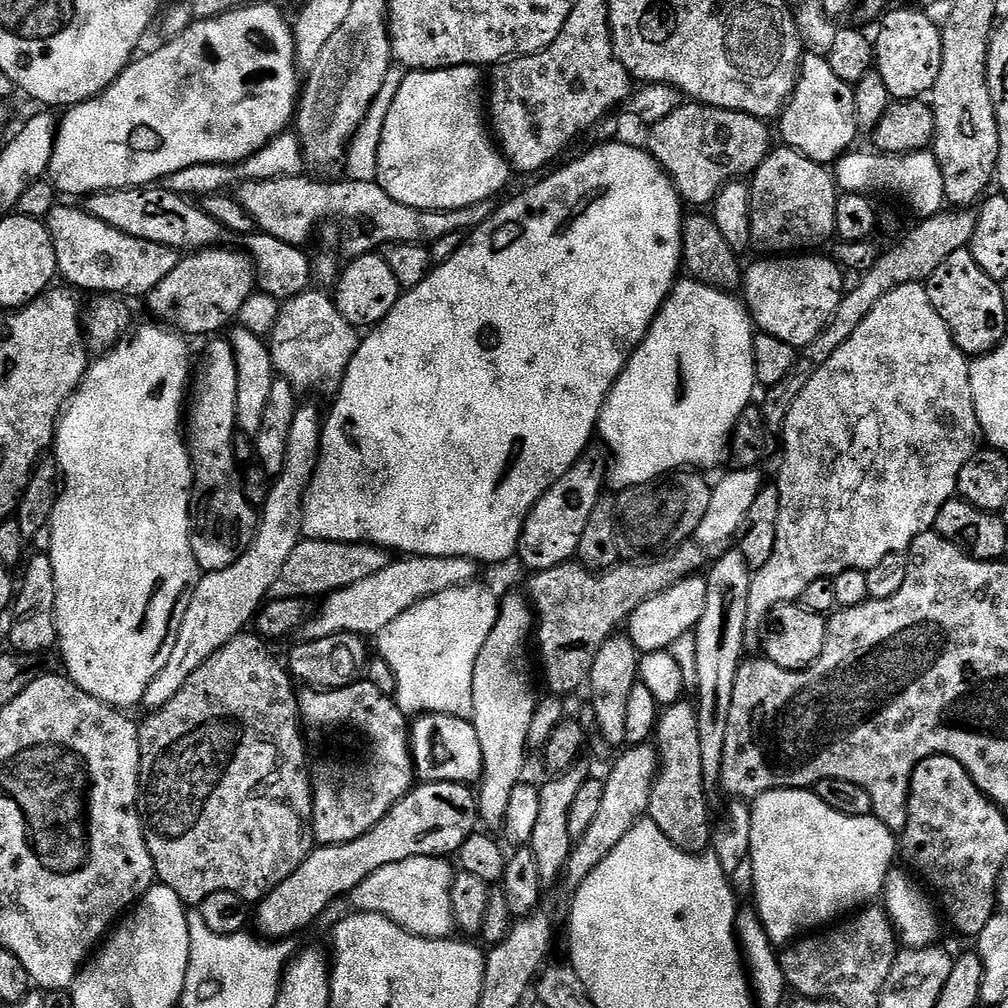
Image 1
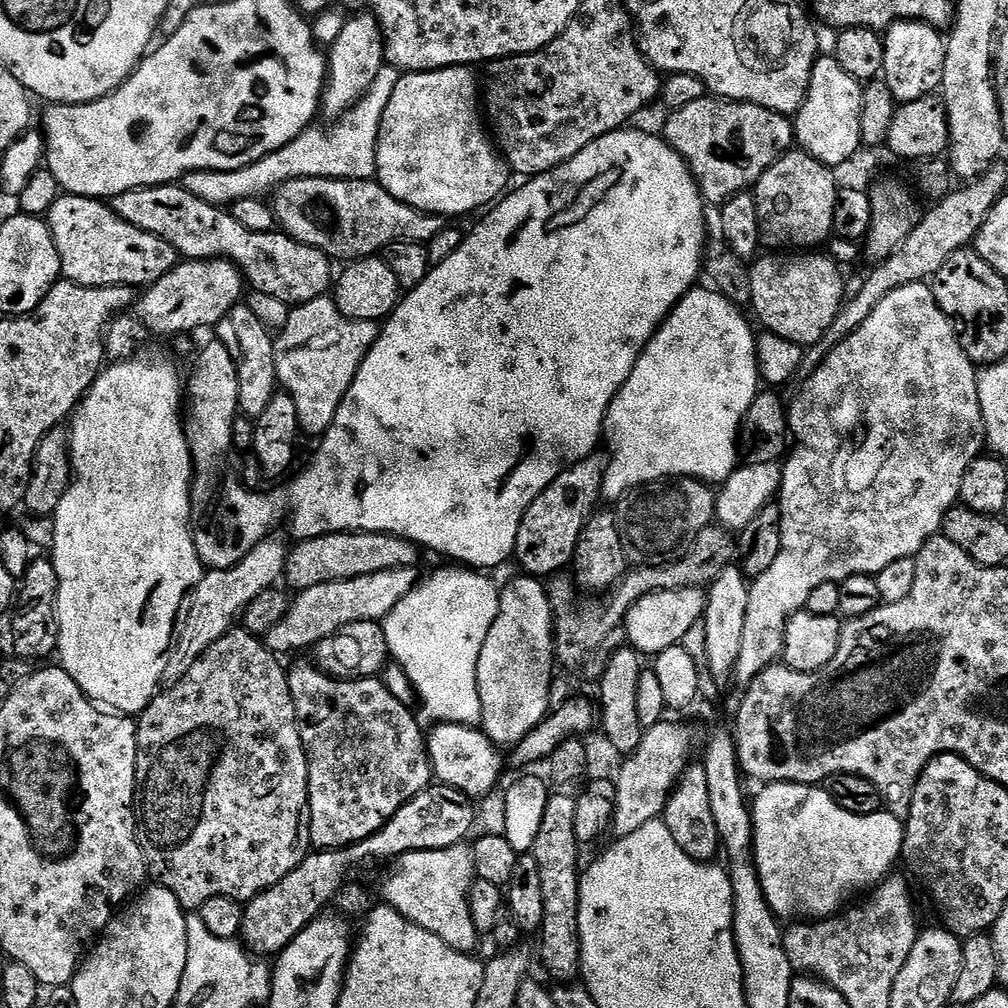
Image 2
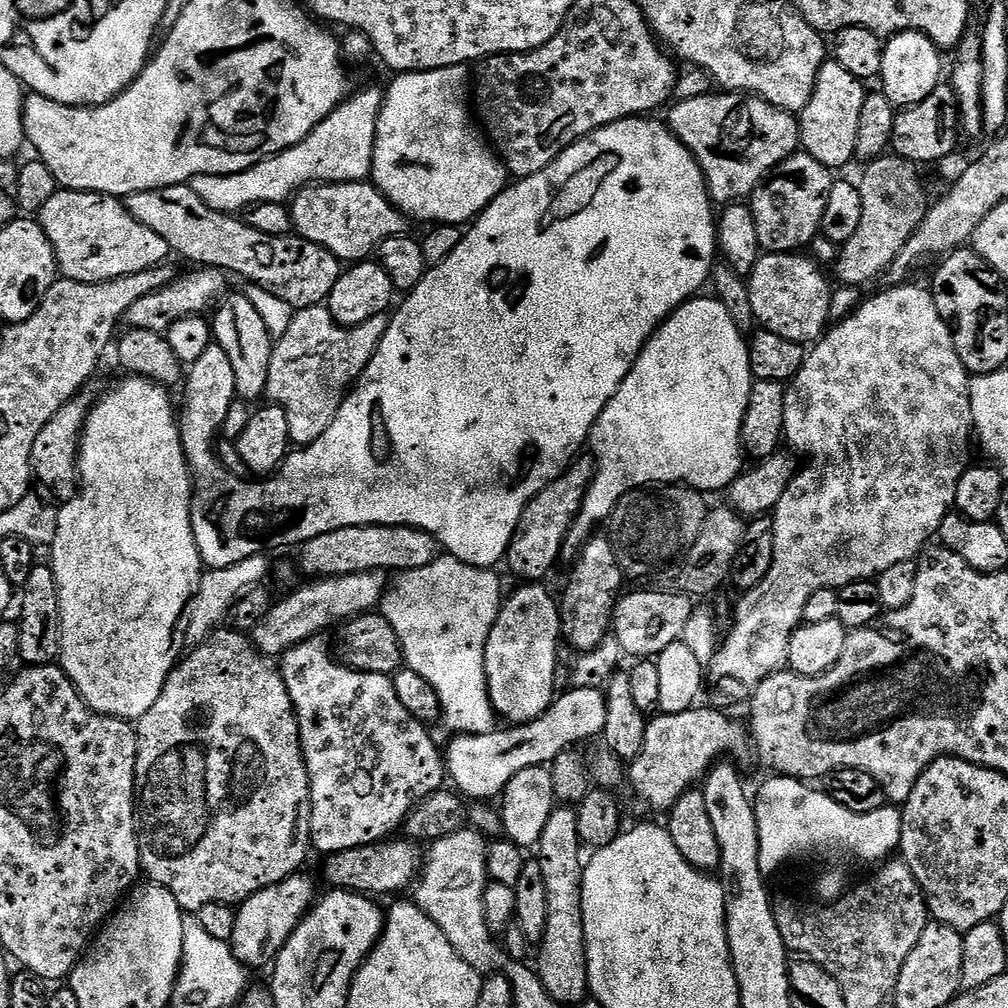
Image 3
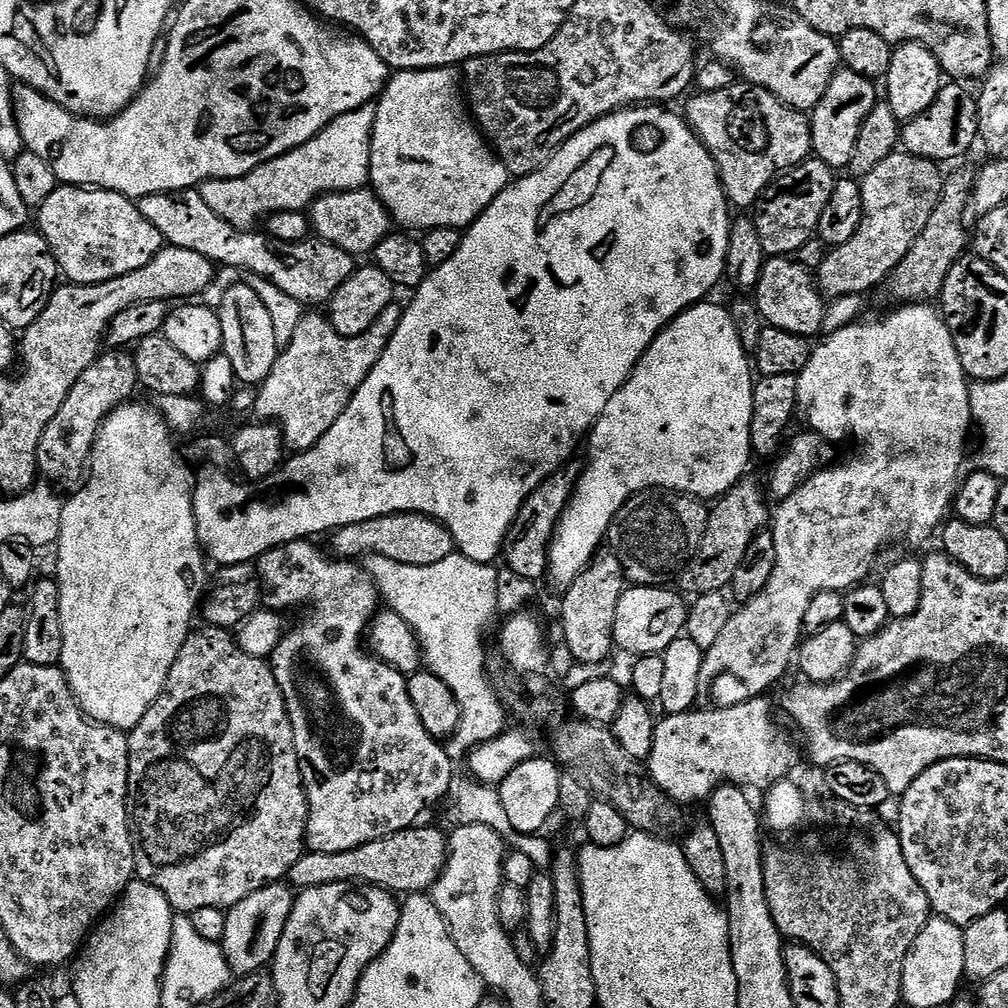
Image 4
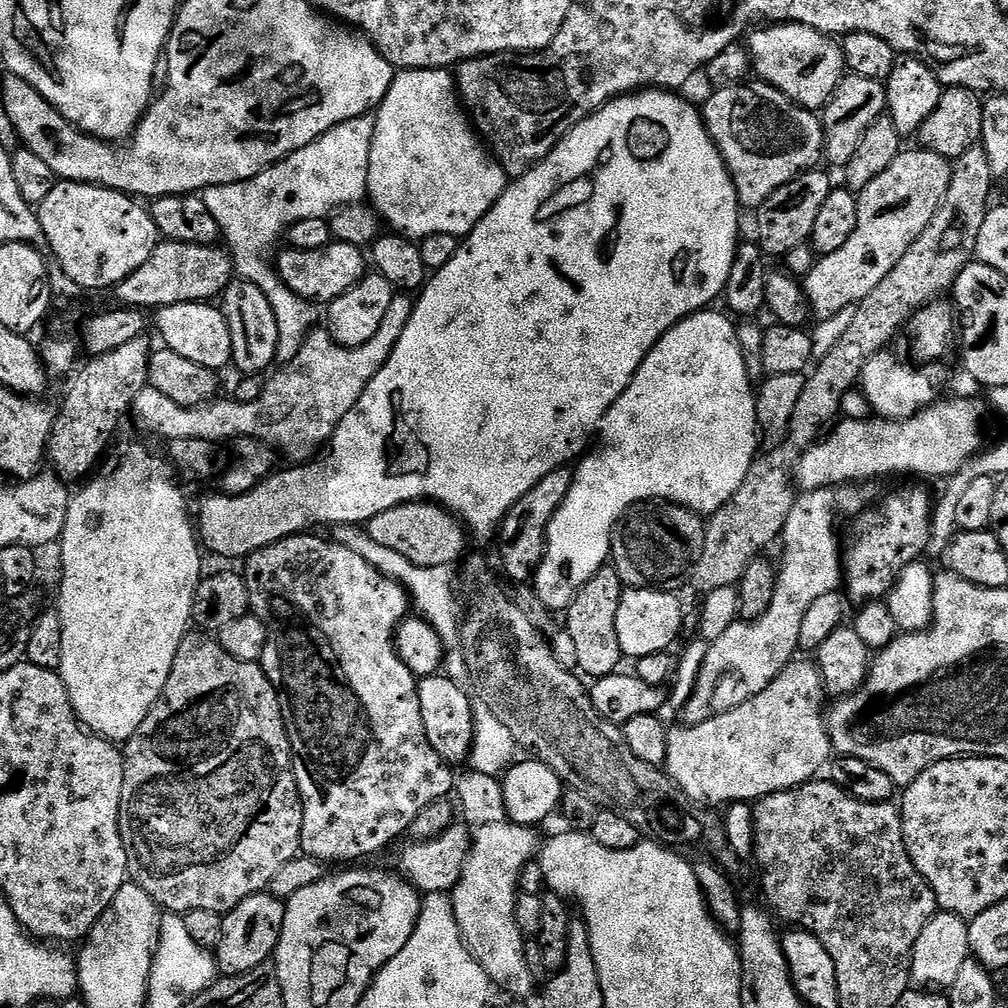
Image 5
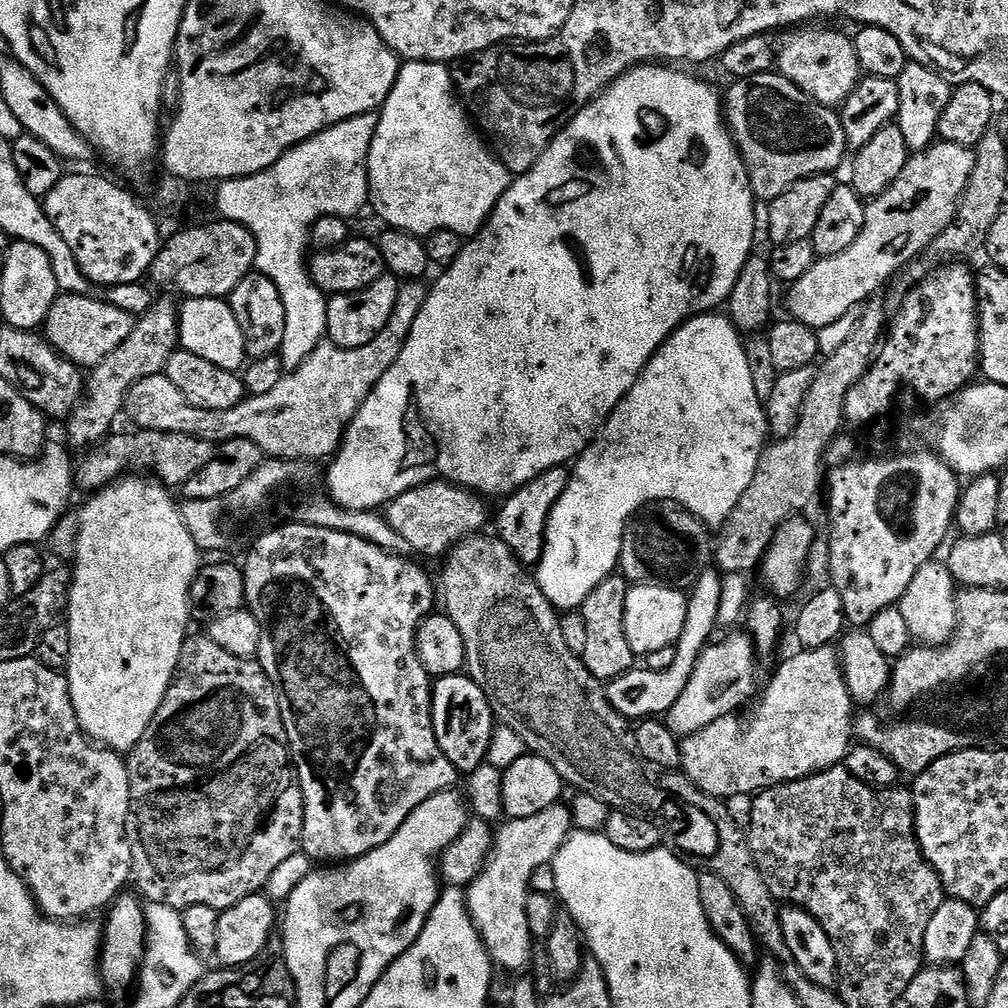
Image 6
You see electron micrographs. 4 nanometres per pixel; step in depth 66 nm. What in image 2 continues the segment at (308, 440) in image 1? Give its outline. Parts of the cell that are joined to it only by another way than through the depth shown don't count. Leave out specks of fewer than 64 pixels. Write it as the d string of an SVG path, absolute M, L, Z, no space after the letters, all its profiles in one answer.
M265 538L234 566L205 571L204 577L200 579L198 586L192 589L187 601L170 654L170 662L166 666L165 681L181 680L186 670L194 666L194 662L203 652L210 650L210 646L214 646L218 638L237 627L246 606L250 606L250 602L254 602L254 598L262 594L262 590L275 588L281 583L289 551L287 543L284 545L280 540Z

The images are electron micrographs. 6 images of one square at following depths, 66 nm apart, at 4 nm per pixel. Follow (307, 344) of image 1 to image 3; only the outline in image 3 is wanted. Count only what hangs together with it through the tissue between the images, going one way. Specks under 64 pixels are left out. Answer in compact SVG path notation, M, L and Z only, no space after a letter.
M326 306L301 308L293 315L286 334L275 341L266 393L271 403L286 410L293 445L313 444L330 430L330 422L334 422L344 397L360 379L370 358L374 358L388 321L387 315L375 316L370 322L347 329L333 318Z

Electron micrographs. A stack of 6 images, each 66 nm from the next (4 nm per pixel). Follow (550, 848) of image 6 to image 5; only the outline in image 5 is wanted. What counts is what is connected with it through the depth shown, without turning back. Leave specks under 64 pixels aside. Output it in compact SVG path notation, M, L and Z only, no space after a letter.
M509 819L477 827L472 832L472 845L468 848L464 868L460 871L460 880L450 893L454 918L458 922L458 930L462 934L465 946L480 963L482 970L486 970L489 981L512 996L528 996L538 988L538 981L531 973L530 964L526 962L525 934L518 930L516 925L516 897L520 886L520 874L525 864L533 863L542 844L542 840L536 837L536 832L535 827L513 824Z

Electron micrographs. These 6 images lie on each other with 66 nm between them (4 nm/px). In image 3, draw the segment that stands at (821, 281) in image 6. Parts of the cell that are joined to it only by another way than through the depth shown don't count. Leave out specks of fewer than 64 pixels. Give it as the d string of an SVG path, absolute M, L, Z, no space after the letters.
M885 154L879 160L873 160L867 165L864 177L858 180L858 187L862 194L862 222L858 225L858 231L854 238L846 242L840 248L840 257L834 265L836 276L844 284L864 284L867 280L883 277L885 270L892 265L894 258L898 258L898 250L910 242L914 230L922 222L922 218L928 213L930 199L924 193L924 184L920 181L921 169L908 160L895 154Z

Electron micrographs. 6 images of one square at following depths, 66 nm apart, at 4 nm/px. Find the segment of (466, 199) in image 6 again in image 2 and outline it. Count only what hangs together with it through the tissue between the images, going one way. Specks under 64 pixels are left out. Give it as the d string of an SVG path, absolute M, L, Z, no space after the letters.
M468 66L440 68L436 72L409 72L401 75L398 86L394 86L394 94L390 94L390 103L386 105L386 114L382 114L382 126L378 134L375 179L387 192L394 194L394 198L406 202L412 208L417 208L423 212L432 212L436 216L443 216L445 218L464 216L467 212L478 211L479 208L485 207L484 209L487 209L493 202L499 201L509 187L508 176L510 177L510 169L503 155L498 151L497 145L490 139L485 125L482 123L482 108L478 103L478 76L477 73L475 76L472 72L475 71Z

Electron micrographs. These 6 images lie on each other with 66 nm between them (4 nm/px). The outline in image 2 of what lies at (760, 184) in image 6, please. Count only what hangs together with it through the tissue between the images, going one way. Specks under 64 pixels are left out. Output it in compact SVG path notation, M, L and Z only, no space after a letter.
M705 98L675 109L669 116L672 117L664 124L663 139L688 165L688 171L699 184L700 195L708 206L722 205L737 192L749 191L760 181L762 174L766 174L766 170L770 170L770 166L774 166L774 162L794 144L794 124L789 117L762 106L744 104L741 100Z

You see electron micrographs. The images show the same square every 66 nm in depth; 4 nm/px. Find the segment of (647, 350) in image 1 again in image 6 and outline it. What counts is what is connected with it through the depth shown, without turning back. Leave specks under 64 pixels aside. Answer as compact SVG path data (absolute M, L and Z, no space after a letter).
M705 314L687 320L653 354L651 362L644 367L644 373L637 378L634 387L624 395L624 401L612 411L611 416L603 421L602 427L592 443L576 457L570 468L566 490L562 494L562 498L558 498L558 502L548 518L548 525L544 531L544 553L534 572L536 583L539 584L545 598L552 603L553 608L557 610L579 609L580 603L588 597L590 590L594 590L594 586L598 586L598 582L602 582L607 576L613 575L617 571L620 563L620 538L624 534L624 525L641 508L657 502L674 504L677 508L685 508L691 516L697 516L701 524L712 530L719 529L720 525L726 522L726 518L730 518L734 506L738 506L738 498L742 498L742 494L746 494L746 486L750 486L750 478L754 478L754 470L758 470L760 455L764 453L766 447L766 439L764 440L766 412L754 390L754 378L750 378L750 366L746 363L744 346L745 341L742 339L741 333L736 331L736 327L732 325L727 315Z

